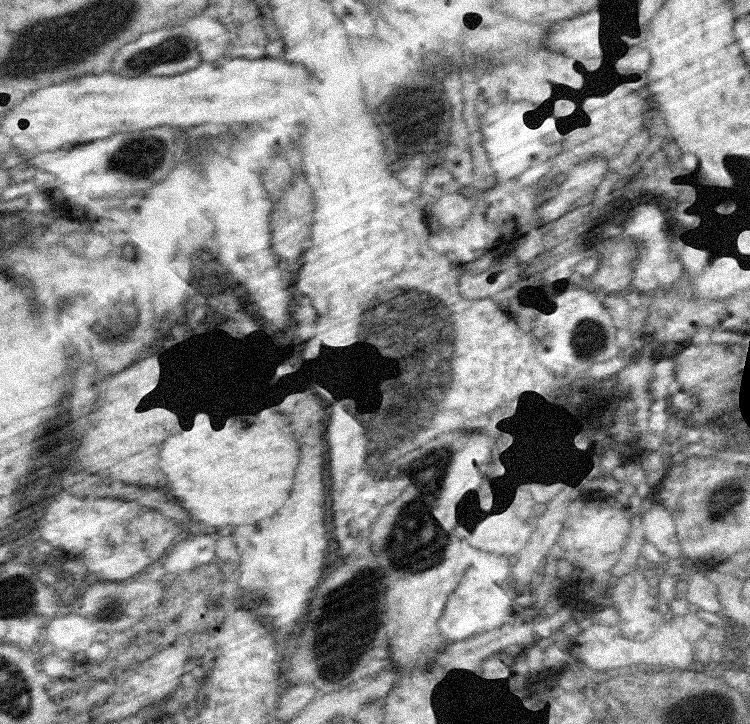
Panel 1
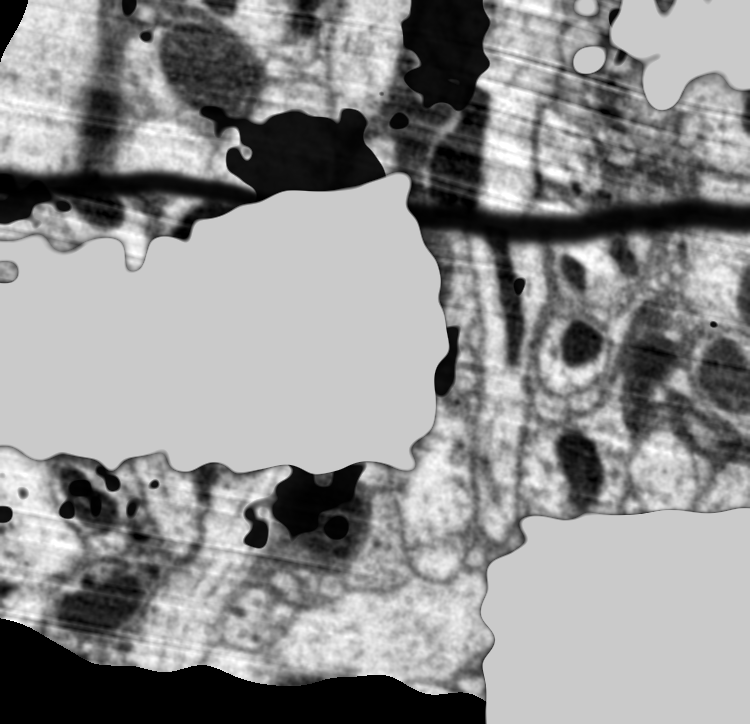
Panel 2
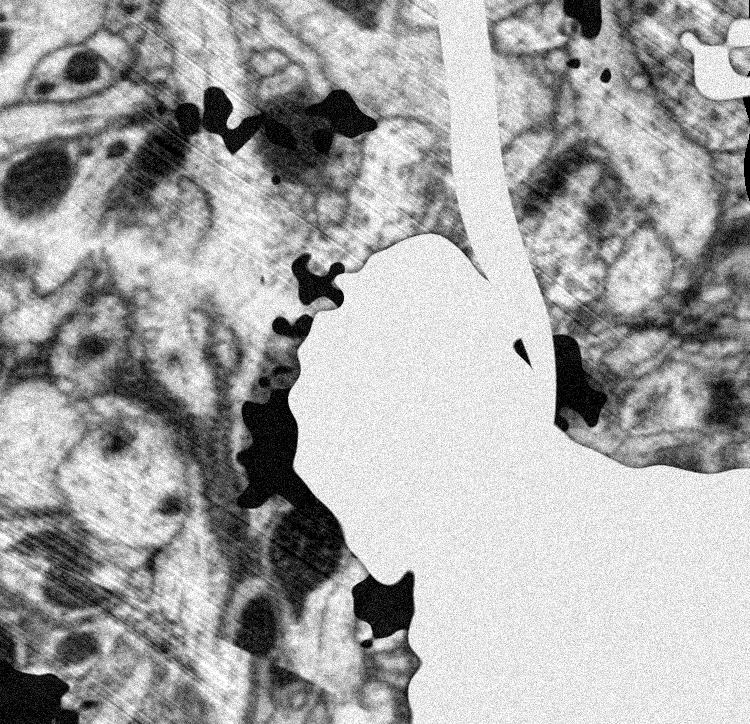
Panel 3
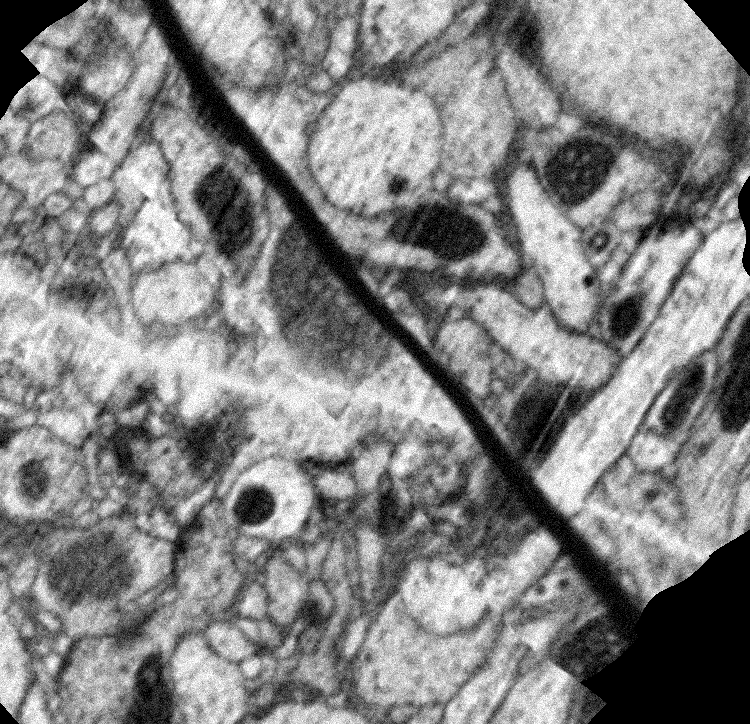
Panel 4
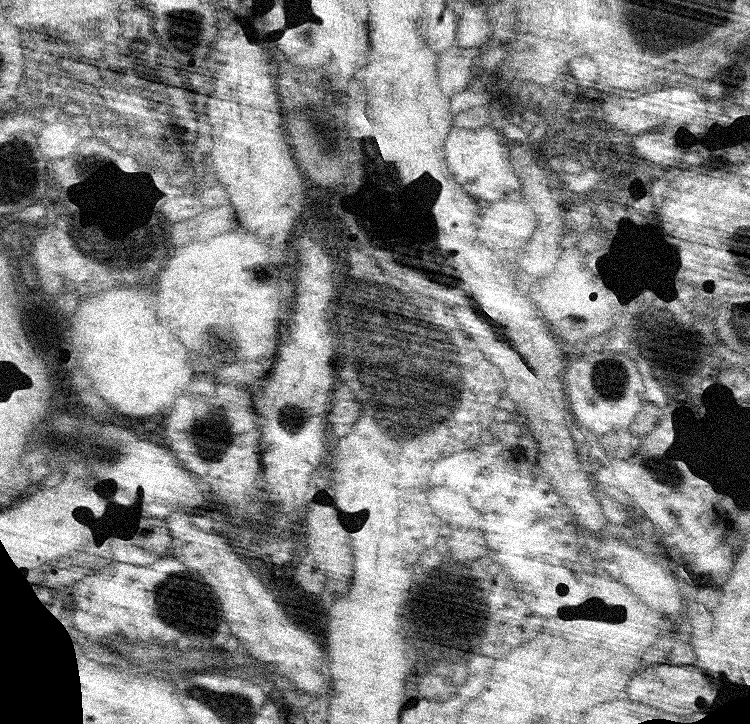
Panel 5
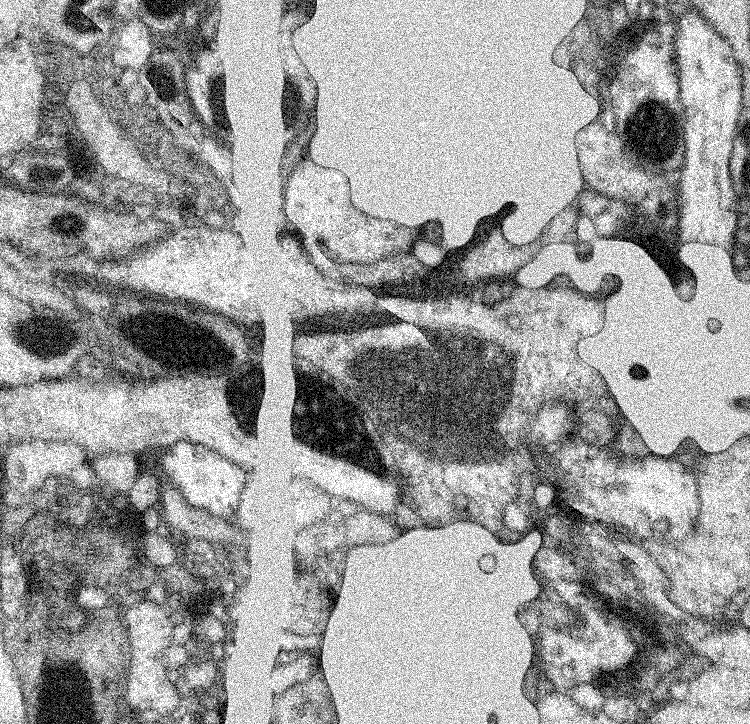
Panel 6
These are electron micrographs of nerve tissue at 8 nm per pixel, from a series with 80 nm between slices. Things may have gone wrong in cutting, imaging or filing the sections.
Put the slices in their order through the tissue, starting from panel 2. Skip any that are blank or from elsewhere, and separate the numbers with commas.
2, 5, 3, 6, 1, 4

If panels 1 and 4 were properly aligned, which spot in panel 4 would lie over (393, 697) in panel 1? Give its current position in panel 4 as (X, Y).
(135, 64)

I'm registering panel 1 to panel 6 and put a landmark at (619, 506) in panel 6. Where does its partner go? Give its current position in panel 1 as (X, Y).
(527, 183)

